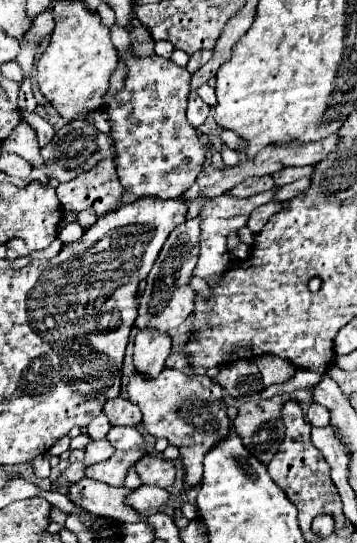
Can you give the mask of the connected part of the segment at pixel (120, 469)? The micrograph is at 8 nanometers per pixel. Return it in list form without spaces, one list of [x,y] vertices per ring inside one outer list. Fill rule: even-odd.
[[[132,448],[130,452],[114,452],[110,460],[88,466],[86,468],[86,476],[92,480],[100,480],[106,482],[110,486],[124,486],[124,478],[128,474],[128,468],[138,462],[142,458],[142,452],[138,452],[138,448]]]

